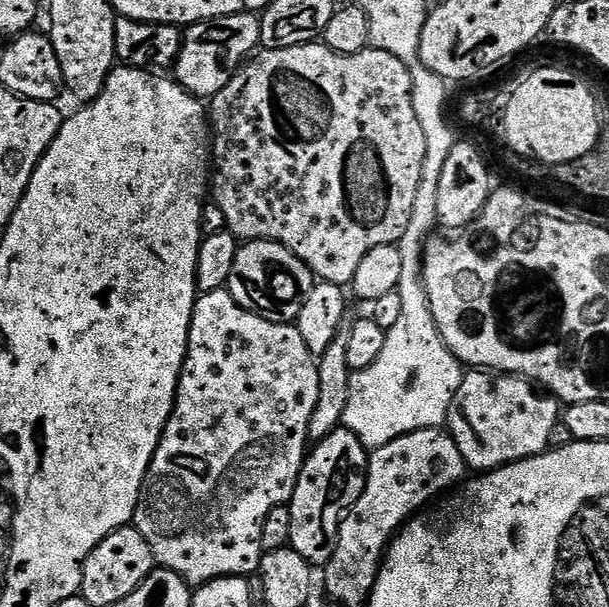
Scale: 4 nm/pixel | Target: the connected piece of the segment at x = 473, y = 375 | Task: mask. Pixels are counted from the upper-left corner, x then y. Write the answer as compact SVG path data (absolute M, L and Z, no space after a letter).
M471 369L449 405L445 427L457 449L461 449L468 468L475 473L486 473L548 450L549 433L560 422L560 400L544 393L531 380Z

